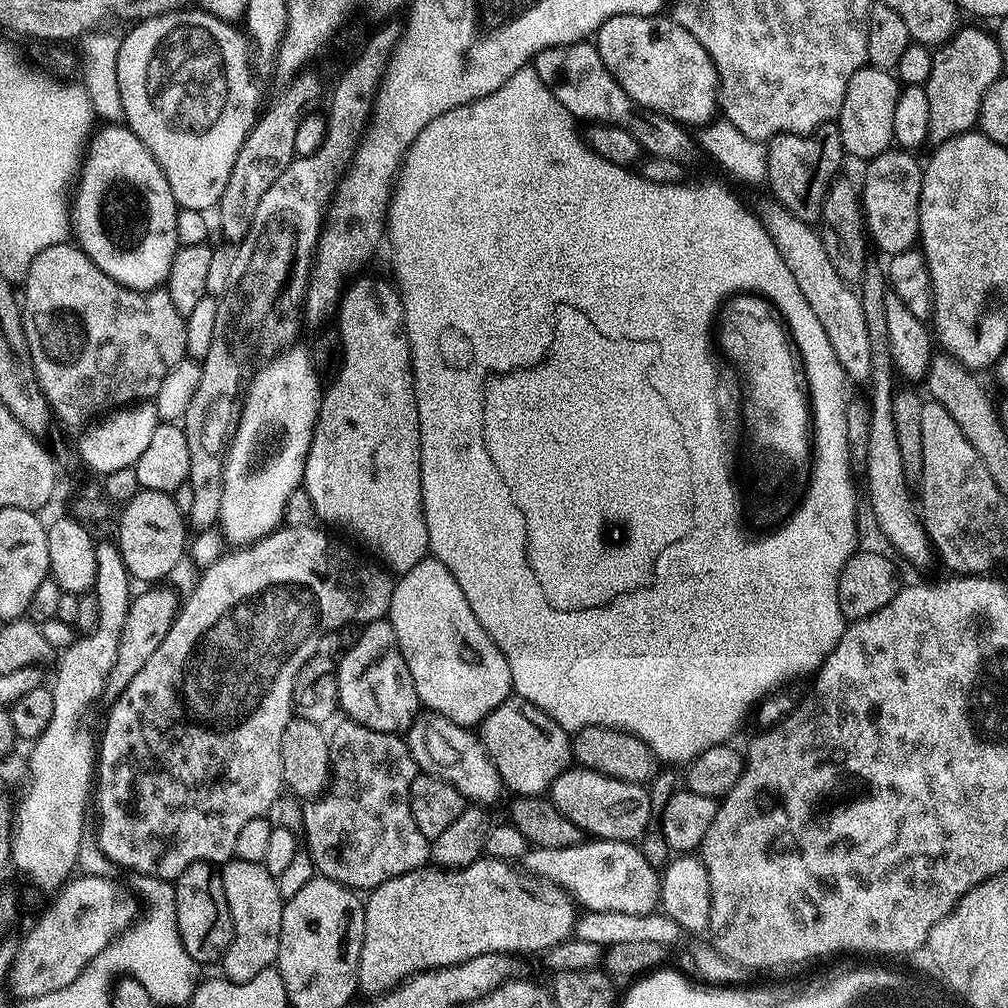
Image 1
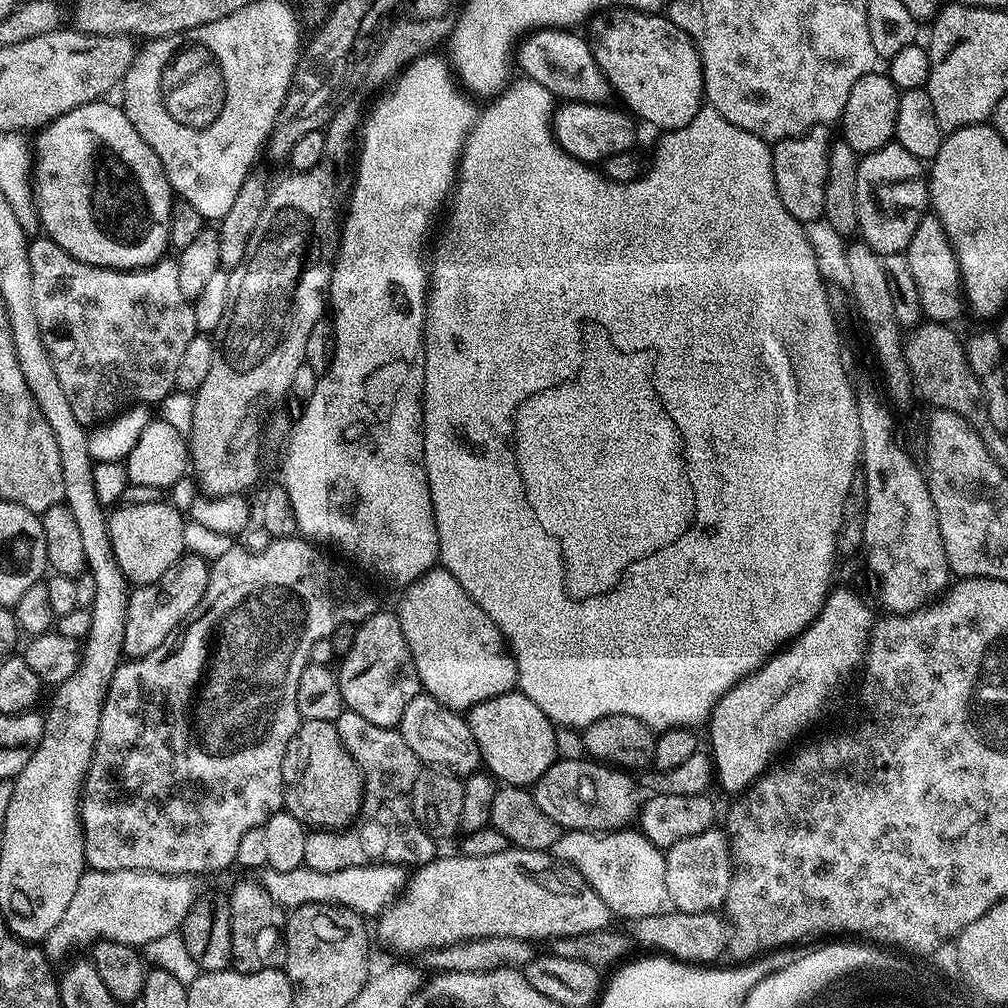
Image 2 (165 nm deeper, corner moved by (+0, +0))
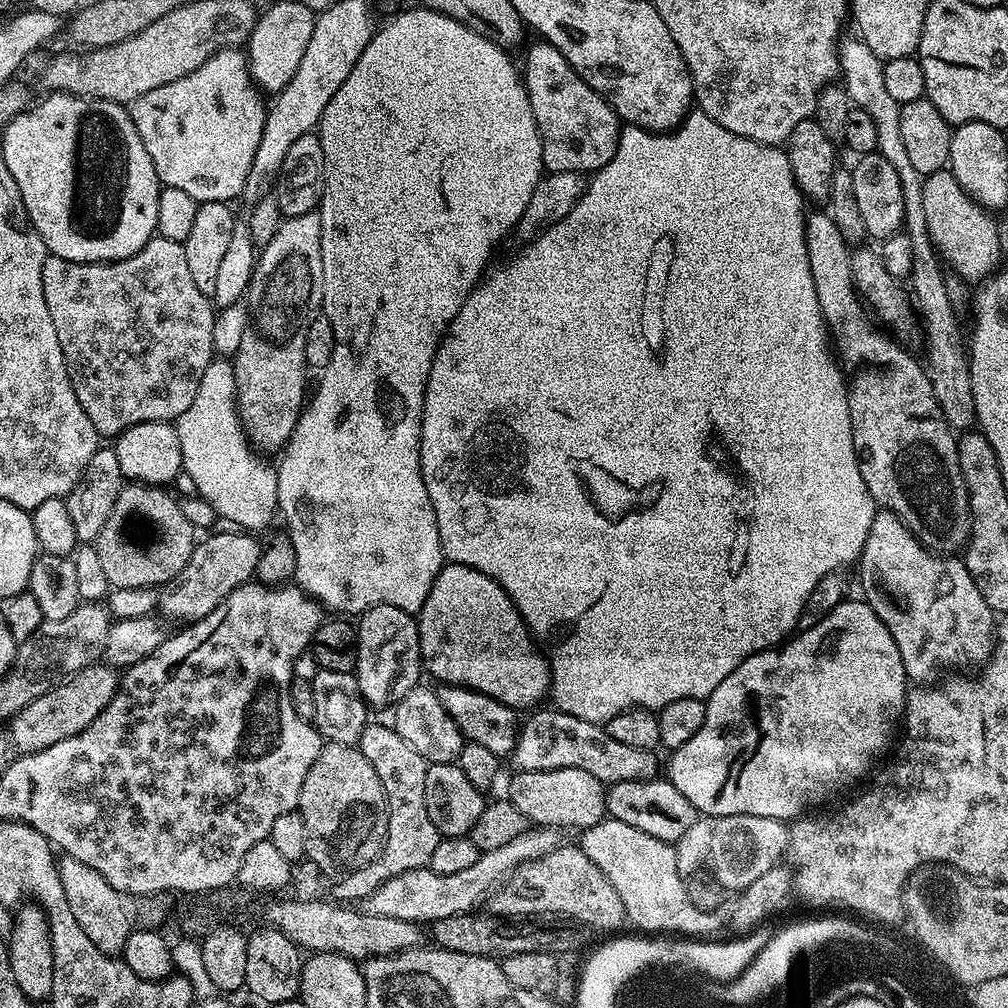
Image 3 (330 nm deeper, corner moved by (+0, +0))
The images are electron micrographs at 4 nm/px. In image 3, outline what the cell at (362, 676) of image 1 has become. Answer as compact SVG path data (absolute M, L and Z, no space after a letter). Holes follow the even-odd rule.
M374 606L359 617L356 629L356 666L354 675L360 697L369 709L393 707L394 701L405 696L421 683L420 626L417 617L398 610L398 606Z

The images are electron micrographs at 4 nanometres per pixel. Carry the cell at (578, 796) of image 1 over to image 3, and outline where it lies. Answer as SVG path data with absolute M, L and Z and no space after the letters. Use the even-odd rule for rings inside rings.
M573 768L534 770L533 772L516 772L513 777L513 780L508 784L506 799L514 806L518 806L518 810L522 810L522 814L533 825L555 828L557 830L563 830L563 828L583 830L605 819L604 798L606 786L598 778L594 778L594 774L586 774L586 770L574 770Z

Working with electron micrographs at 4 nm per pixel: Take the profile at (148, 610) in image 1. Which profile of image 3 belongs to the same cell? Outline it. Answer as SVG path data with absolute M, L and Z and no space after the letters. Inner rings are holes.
M244 530L228 531L232 532L213 531L208 534L213 536L208 536L205 540L203 537L190 554L190 562L182 566L182 570L170 583L159 589L158 612L161 617L184 620L180 622L201 620L206 614L210 614L210 610L218 607L235 588L249 583L255 577L260 561L261 541L256 541L252 537L255 535Z

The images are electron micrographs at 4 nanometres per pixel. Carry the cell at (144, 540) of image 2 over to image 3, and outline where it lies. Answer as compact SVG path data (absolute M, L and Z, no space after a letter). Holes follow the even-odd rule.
M128 482L121 488L118 498L114 502L114 510L110 510L110 518L106 518L106 526L102 526L102 530L96 535L94 547L98 550L98 559L102 562L102 571L106 574L108 583L113 589L122 587L146 587L155 589L157 586L163 586L170 583L182 570L182 566L186 566L186 562L190 562L190 554L196 549L197 543L197 529L192 528L190 522L186 522L186 517L183 516L182 510L180 509L179 499L177 499L167 487L157 486L155 484Z

